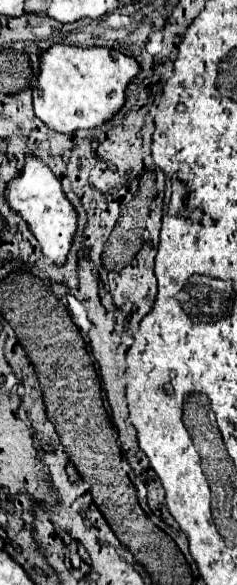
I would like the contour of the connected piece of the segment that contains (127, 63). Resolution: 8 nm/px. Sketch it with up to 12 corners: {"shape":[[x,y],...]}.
{"shape":[[54,44],[40,54],[34,114],[70,134],[122,108],[138,62]]}

